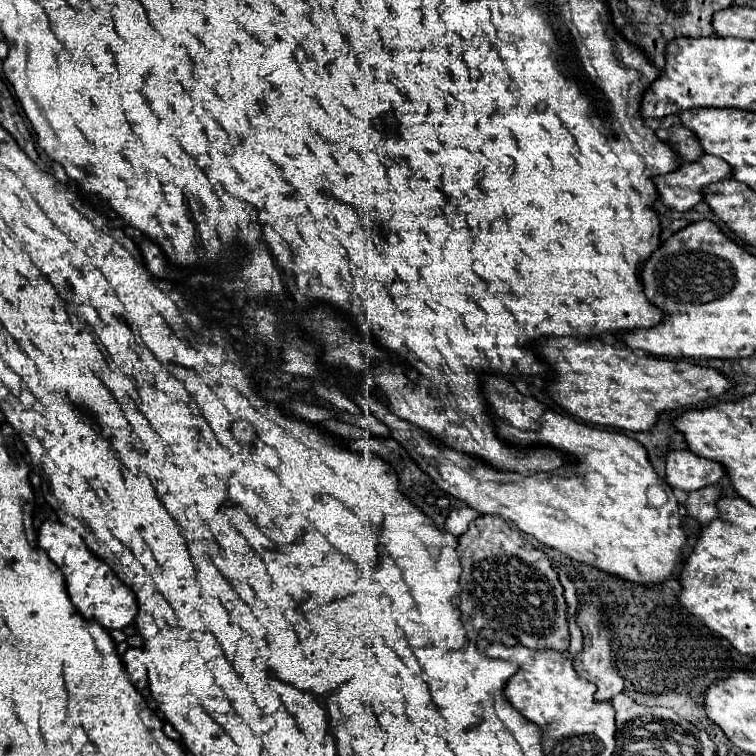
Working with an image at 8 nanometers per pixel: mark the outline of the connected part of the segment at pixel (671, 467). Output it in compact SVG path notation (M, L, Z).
M671 451L667 455L667 477L665 481L673 489L697 491L711 483L719 483L727 473L723 465L691 451Z

